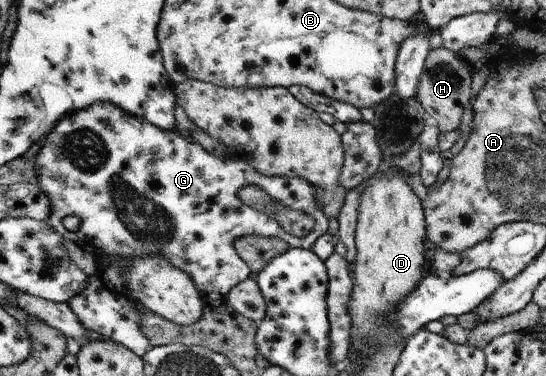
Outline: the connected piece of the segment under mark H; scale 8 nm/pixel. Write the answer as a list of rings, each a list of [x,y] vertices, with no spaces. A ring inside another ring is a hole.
[[[444,47],[430,50],[426,56],[417,96],[425,111],[436,119],[440,133],[458,130],[466,105],[472,97],[472,72],[473,69],[459,59],[455,52]]]

